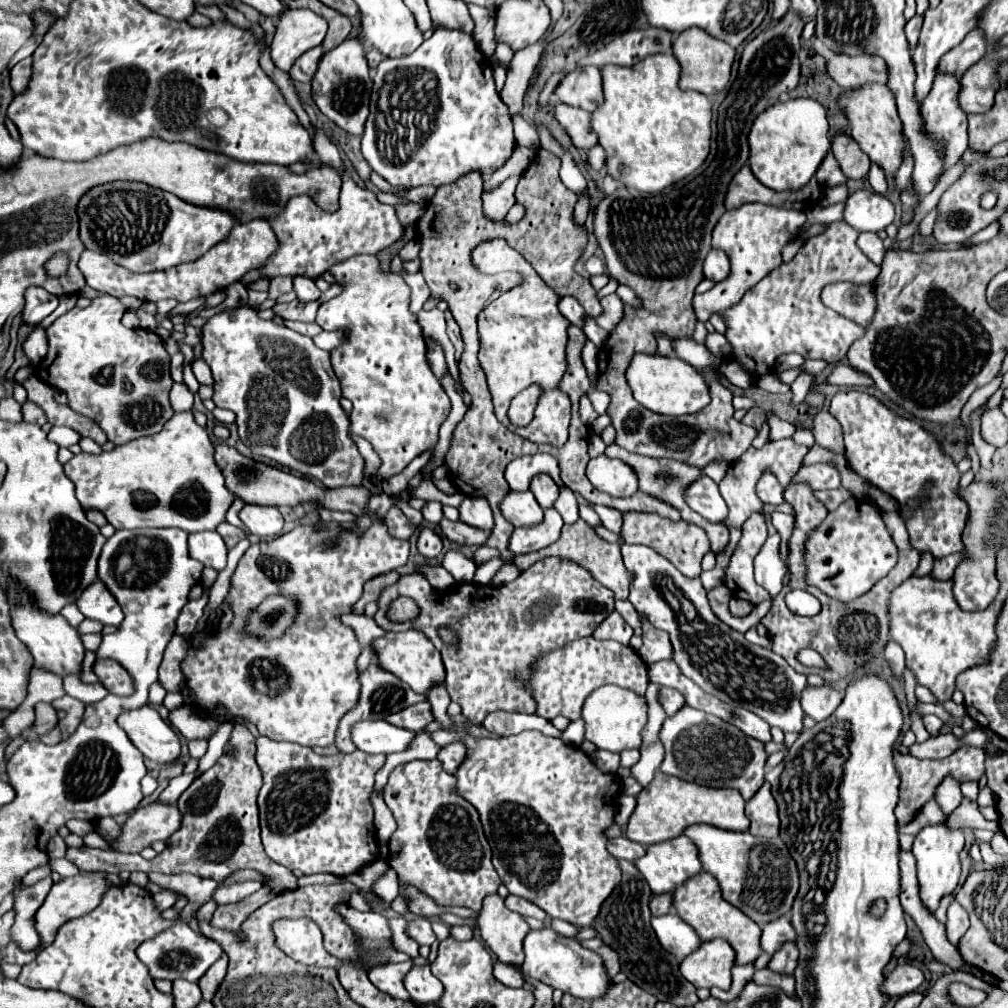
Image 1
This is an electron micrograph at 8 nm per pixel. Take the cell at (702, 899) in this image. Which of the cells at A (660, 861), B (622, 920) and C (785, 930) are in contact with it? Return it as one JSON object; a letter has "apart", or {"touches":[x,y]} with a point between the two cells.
{"A":{"touches":[686,880]},"B":"apart","C":{"touches":[760,940]}}

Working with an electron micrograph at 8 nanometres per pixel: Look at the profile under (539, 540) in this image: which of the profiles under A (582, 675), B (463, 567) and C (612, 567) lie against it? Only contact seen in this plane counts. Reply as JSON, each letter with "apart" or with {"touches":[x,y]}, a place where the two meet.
{"A":"apart","B":"apart","C":{"touches":[544,548]}}

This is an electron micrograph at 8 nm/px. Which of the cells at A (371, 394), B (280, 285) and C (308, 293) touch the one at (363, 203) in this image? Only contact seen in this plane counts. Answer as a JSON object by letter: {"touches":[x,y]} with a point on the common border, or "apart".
{"A":{"touches":[350,258]},"B":{"touches":[281,274]},"C":{"touches":[302,274]}}

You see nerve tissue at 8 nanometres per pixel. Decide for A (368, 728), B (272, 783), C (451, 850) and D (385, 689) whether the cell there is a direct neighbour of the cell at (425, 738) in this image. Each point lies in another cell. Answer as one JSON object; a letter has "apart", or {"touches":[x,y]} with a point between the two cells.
{"A":{"touches":[405,749]},"B":{"touches":[379,771]},"C":{"touches":[403,763]},"D":"apart"}

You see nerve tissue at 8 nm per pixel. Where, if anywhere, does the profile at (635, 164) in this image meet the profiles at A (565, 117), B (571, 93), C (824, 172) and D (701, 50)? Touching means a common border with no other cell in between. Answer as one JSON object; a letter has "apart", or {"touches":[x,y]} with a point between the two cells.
{"A":{"touches":[593,128]},"B":{"touches":[603,91]},"C":"apart","D":{"touches":[680,74]}}

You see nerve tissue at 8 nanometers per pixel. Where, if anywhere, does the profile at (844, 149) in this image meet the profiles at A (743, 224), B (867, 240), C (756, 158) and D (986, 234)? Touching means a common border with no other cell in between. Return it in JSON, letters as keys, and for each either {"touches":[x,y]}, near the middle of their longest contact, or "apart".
{"A":"apart","B":"apart","C":{"touches":[831,143]},"D":"apart"}

